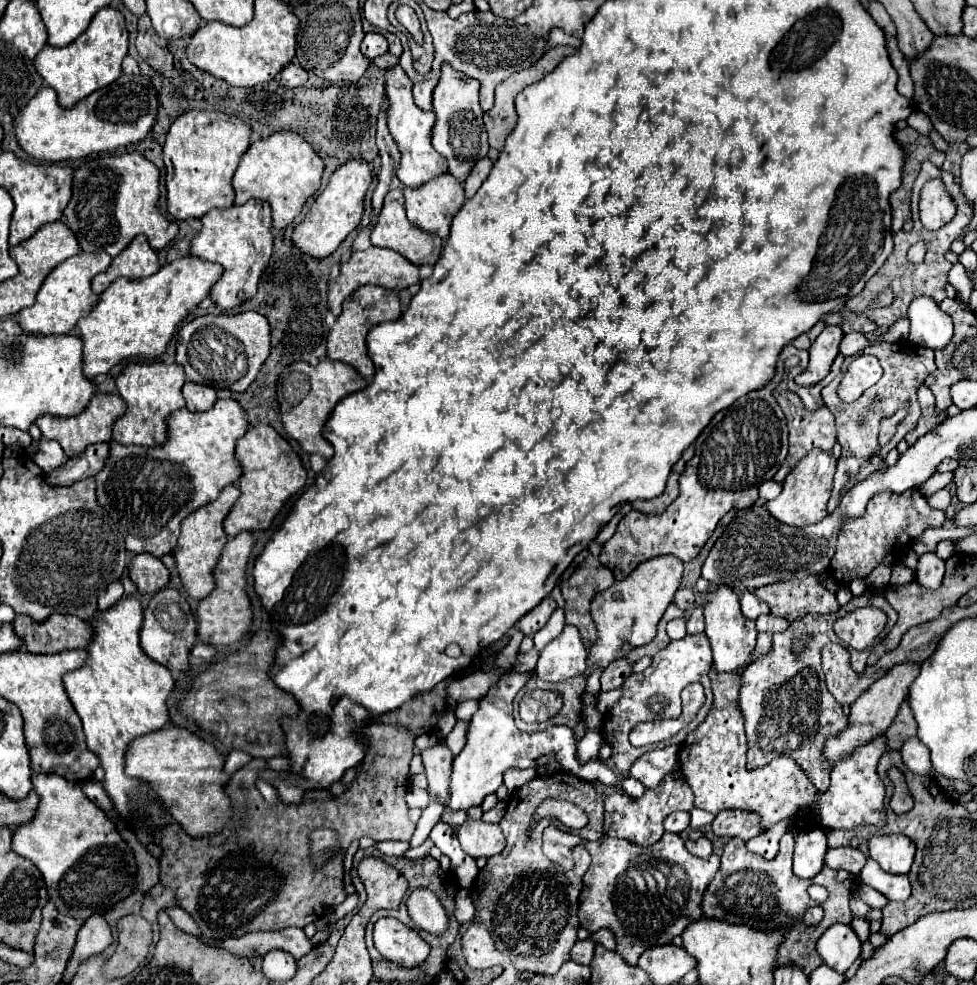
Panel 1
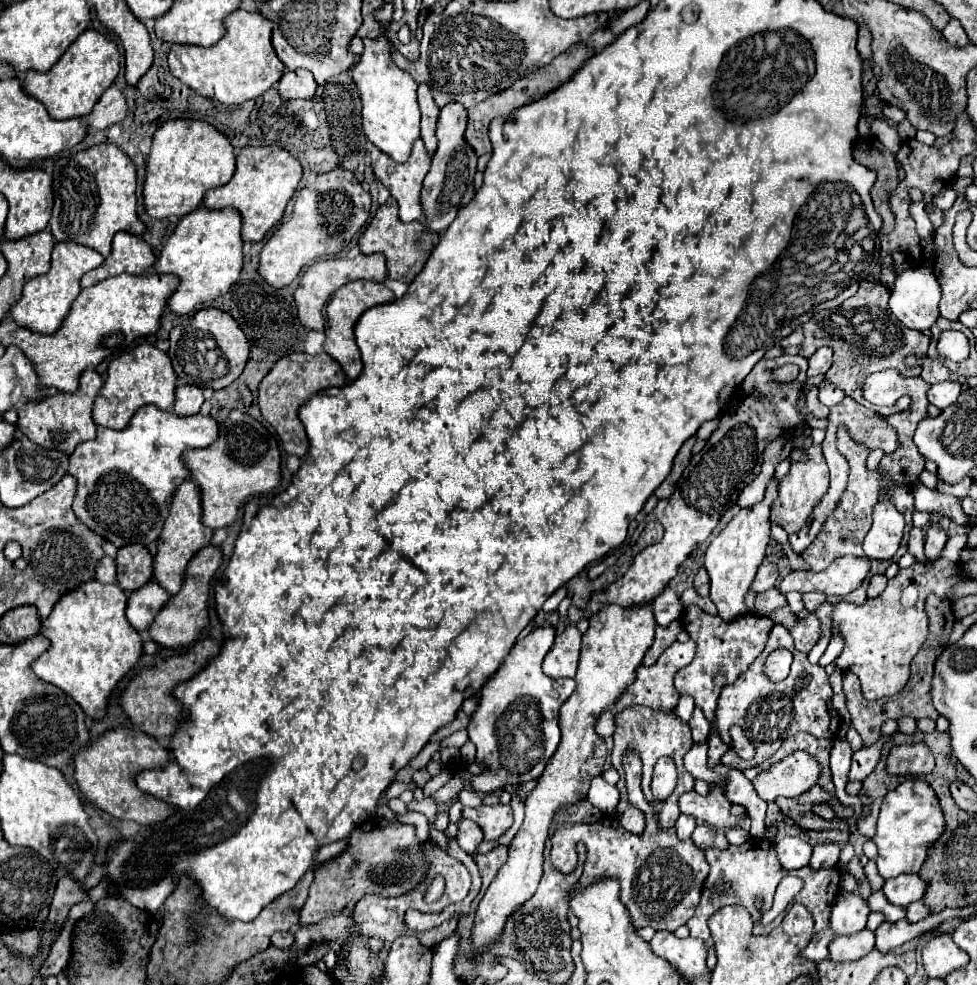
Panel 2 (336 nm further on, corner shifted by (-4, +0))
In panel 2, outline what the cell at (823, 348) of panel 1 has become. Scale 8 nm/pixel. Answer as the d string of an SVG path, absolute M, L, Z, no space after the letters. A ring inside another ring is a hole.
M820 348L808 358L808 376L812 378L818 374L826 374L830 366L832 366L832 350Z

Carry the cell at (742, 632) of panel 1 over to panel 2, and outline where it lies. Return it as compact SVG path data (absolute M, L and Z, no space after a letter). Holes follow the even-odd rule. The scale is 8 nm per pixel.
M770 478L766 496L760 504L752 508L740 510L726 528L710 542L706 554L704 554L704 568L710 576L710 598L718 606L718 616L726 622L732 622L746 614L744 606L744 594L750 590L750 584L754 580L754 574L762 560L766 558L766 546L770 542L770 506L774 498L778 496L778 482L776 478Z

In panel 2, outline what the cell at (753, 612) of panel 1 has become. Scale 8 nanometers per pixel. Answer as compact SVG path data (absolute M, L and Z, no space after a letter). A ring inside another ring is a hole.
M762 562L762 566L758 566L758 574L754 576L754 582L752 582L752 590L754 592L764 592L768 588L772 588L776 584L776 578L778 578L778 572L776 572L776 562Z

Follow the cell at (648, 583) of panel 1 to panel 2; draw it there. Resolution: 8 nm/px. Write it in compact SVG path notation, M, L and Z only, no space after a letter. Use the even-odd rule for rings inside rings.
M608 604L604 606L604 610L590 618L590 630L582 636L580 666L574 678L578 686L560 710L562 740L558 744L556 754L550 758L542 776L538 778L536 788L526 796L526 816L520 830L508 846L508 860L502 864L476 908L472 926L472 952L468 954L468 960L476 960L478 954L482 954L482 950L494 944L502 936L504 924L510 918L510 914L514 914L518 906L522 906L530 896L534 896L542 878L544 846L550 836L548 826L554 814L562 806L572 806L584 800L590 788L590 780L602 774L608 750L604 740L598 738L594 722L600 718L604 710L608 710L608 706L612 706L620 698L622 690L634 682L636 668L642 664L646 650L652 646L654 626L656 622L650 604L634 608L618 608L616 604Z

